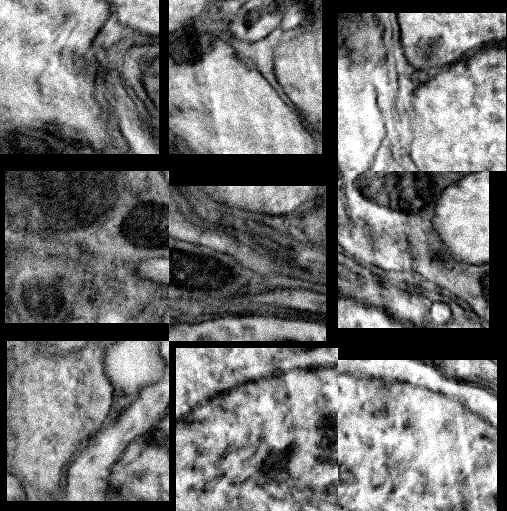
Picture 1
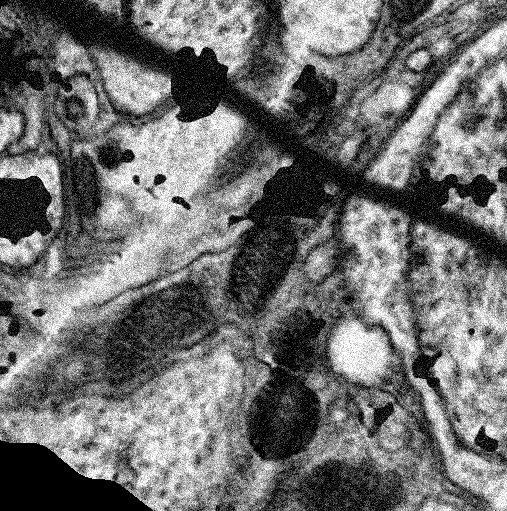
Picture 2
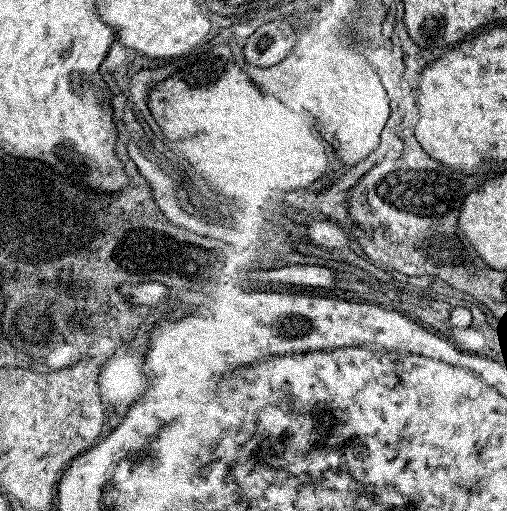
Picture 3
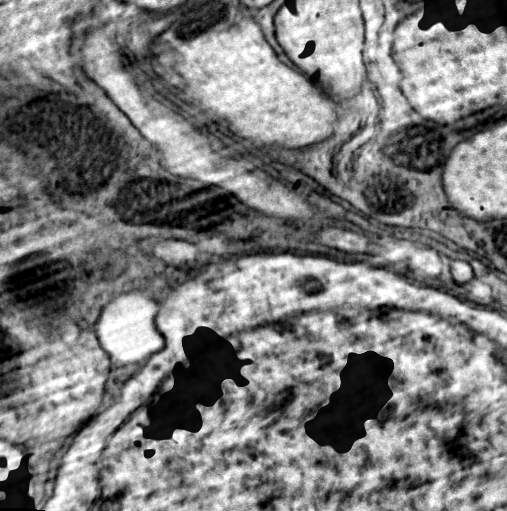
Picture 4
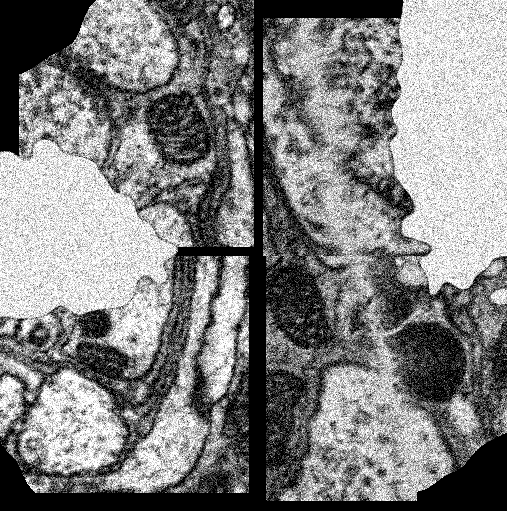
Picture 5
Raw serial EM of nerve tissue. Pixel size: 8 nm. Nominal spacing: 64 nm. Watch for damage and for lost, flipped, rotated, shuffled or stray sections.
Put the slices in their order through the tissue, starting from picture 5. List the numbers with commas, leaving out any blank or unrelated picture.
5, 2, 4, 1, 3

